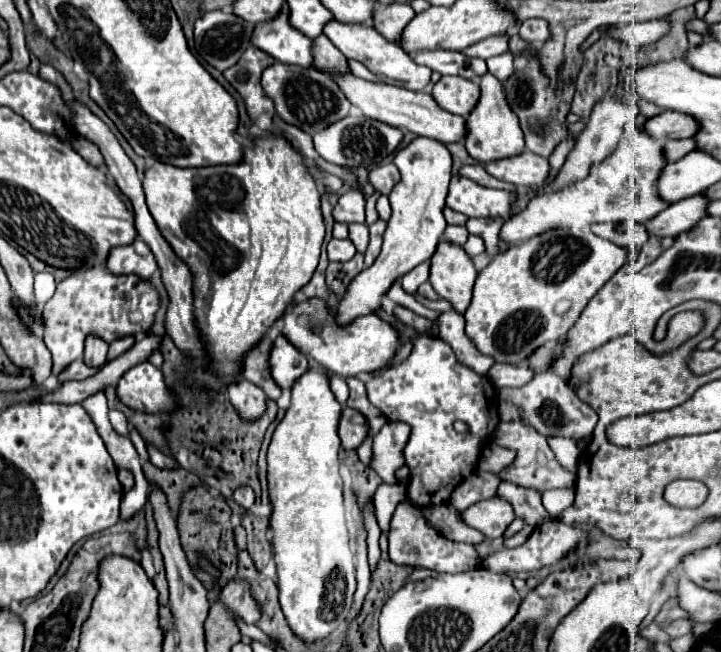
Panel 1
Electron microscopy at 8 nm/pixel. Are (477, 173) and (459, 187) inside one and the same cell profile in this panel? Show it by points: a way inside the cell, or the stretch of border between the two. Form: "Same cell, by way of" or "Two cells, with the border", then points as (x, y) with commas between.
Two cells, with the border (459, 175), (463, 176), (464, 178), (467, 178), (468, 180), (473, 180), (473, 183), (479, 184), (480, 186), (490, 187), (493, 189), (517, 190)

